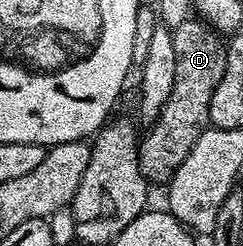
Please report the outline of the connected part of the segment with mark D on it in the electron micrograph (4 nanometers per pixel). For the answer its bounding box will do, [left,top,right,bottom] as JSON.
[139,18,227,185]

